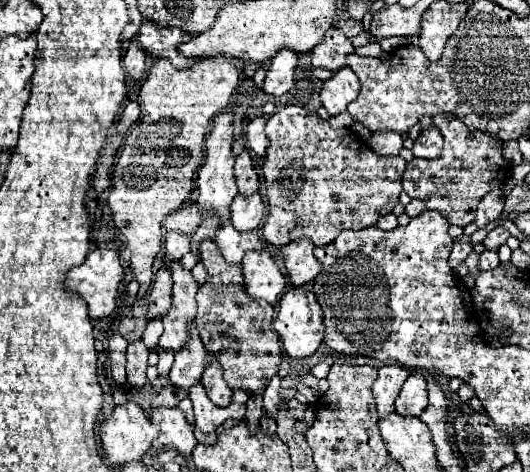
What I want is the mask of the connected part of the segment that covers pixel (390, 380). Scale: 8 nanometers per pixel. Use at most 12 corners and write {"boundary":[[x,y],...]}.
{"boundary":[[385,365],[373,383],[379,417],[393,413],[393,401],[409,371]]}

